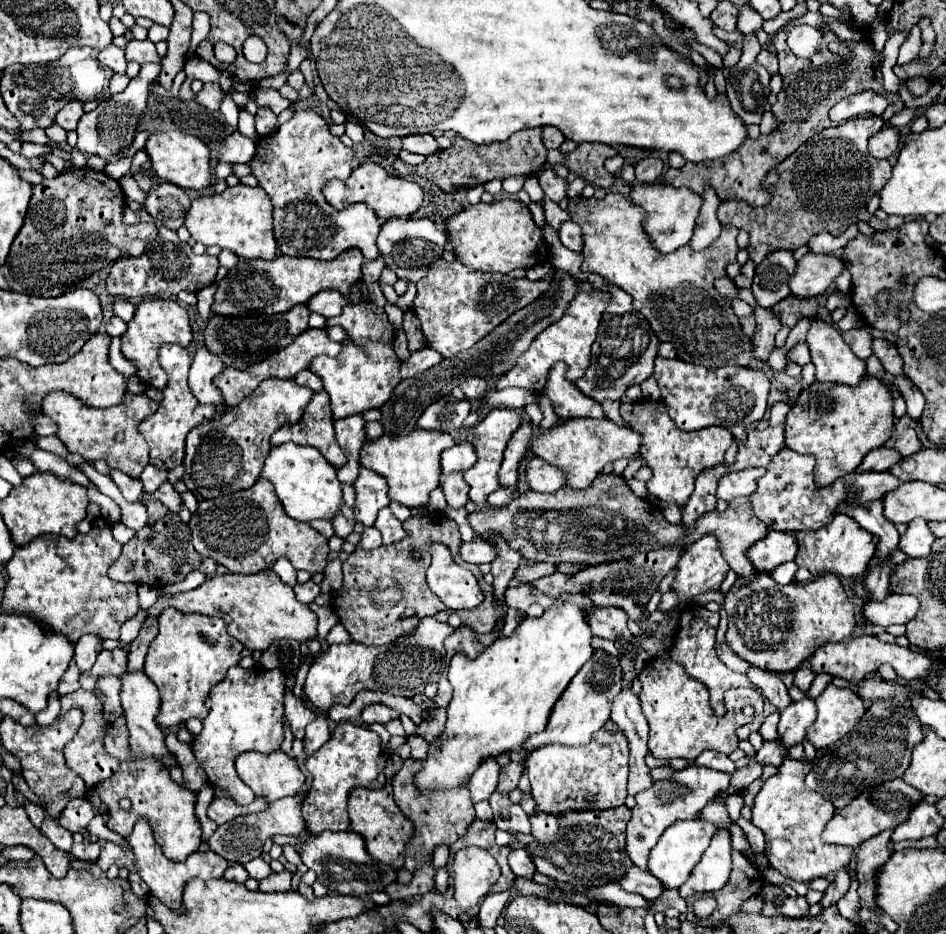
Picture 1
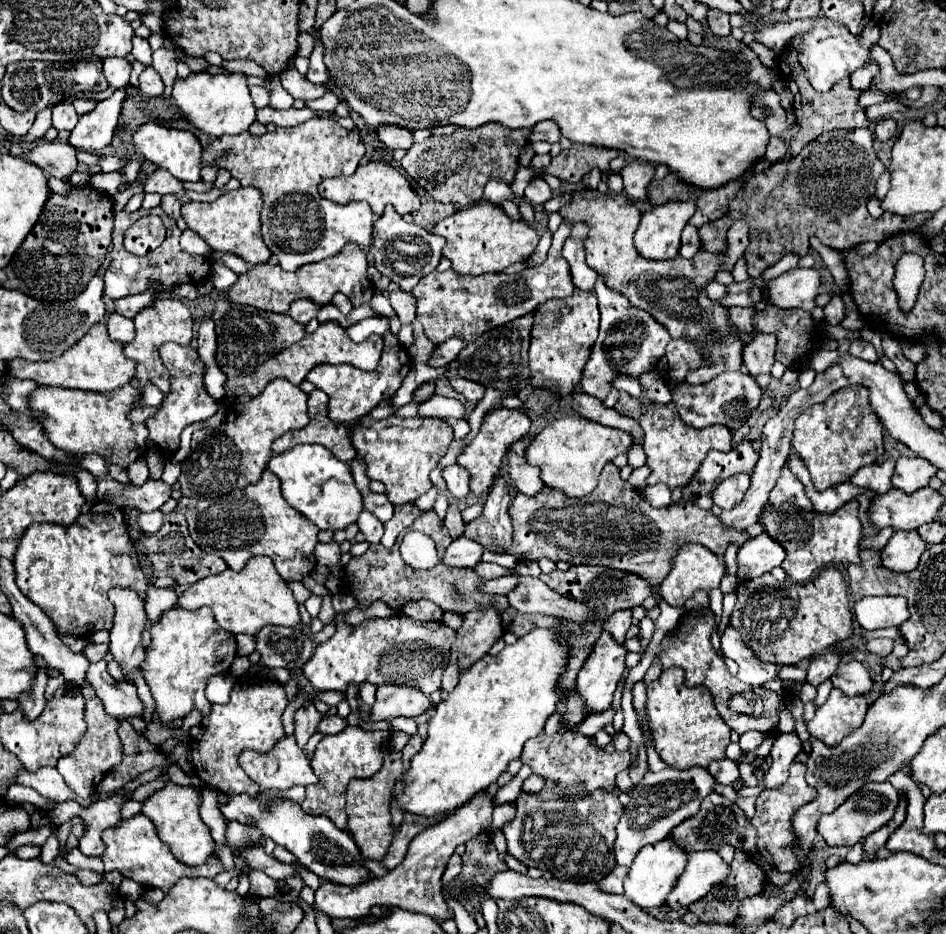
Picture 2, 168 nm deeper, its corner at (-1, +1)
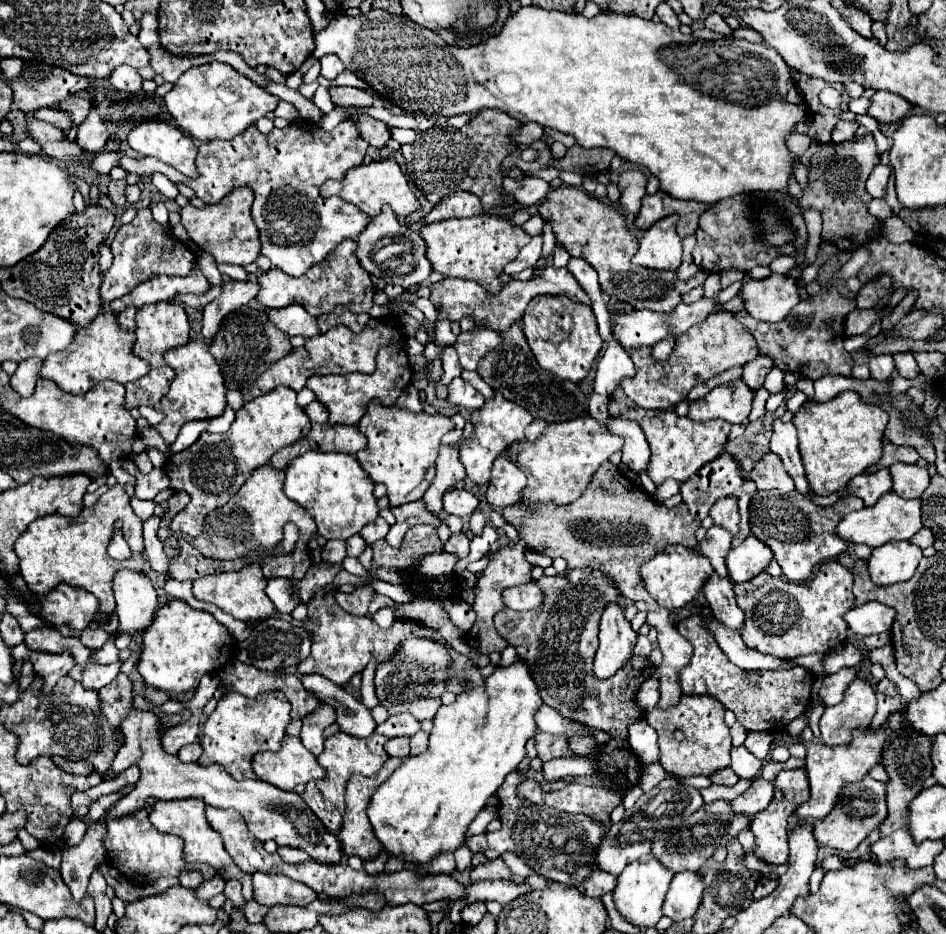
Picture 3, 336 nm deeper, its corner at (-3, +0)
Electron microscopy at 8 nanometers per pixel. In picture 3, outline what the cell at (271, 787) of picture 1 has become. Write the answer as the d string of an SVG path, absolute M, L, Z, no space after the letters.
M284 737L282 749L276 753L262 751L252 759L254 773L258 779L272 783L284 791L292 791L298 783L312 779L324 779L326 773L318 765L316 757L302 745L298 737Z

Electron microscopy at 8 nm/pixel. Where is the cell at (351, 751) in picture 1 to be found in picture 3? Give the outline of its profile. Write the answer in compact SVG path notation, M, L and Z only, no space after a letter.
M342 731L334 733L332 737L326 739L326 747L324 751L318 755L318 763L326 769L326 779L322 781L312 781L314 791L316 793L304 793L304 801L308 803L308 807L314 811L314 815L328 827L330 833L336 833L342 825L342 815L344 815L344 789L346 789L346 781L354 775L354 773L362 773L362 775L376 775L382 765L388 759L388 753L384 751L384 743L388 741L388 737L382 735L372 735L368 739L356 739L352 735L346 735Z

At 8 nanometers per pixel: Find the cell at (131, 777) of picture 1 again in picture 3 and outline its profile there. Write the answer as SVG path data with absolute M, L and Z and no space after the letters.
M180 799L180 801L156 801L154 809L150 813L150 823L156 829L166 829L166 833L174 833L178 837L184 839L186 847L184 847L184 861L188 863L206 863L212 869L216 869L216 873L222 879L238 879L242 883L244 889L244 899L252 899L252 875L240 871L234 861L228 857L222 837L210 827L210 823L204 817L204 801L200 799Z

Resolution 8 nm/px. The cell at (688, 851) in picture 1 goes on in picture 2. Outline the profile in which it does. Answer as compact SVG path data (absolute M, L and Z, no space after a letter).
M668 838L642 848L642 852L638 852L638 856L634 858L634 864L630 866L630 872L624 880L624 896L644 910L662 906L666 896L672 892L674 882L684 872L688 858L690 854L684 848L678 848L678 844L674 844L674 840Z

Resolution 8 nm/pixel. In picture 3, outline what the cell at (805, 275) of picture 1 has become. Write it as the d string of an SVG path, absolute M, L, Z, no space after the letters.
M770 275L762 281L750 279L742 283L738 299L744 303L748 315L768 323L782 321L790 309L800 303L798 283L786 275Z

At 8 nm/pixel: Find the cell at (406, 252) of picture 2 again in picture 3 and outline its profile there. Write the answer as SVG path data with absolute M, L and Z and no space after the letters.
M386 205L378 217L370 219L370 223L360 233L356 243L358 243L358 247L356 247L354 255L358 257L360 265L370 275L382 277L386 283L396 283L396 285L402 285L404 289L408 289L410 285L422 283L432 271L432 265L426 259L426 245L420 239L420 233L412 233L406 225L400 225L394 211Z

